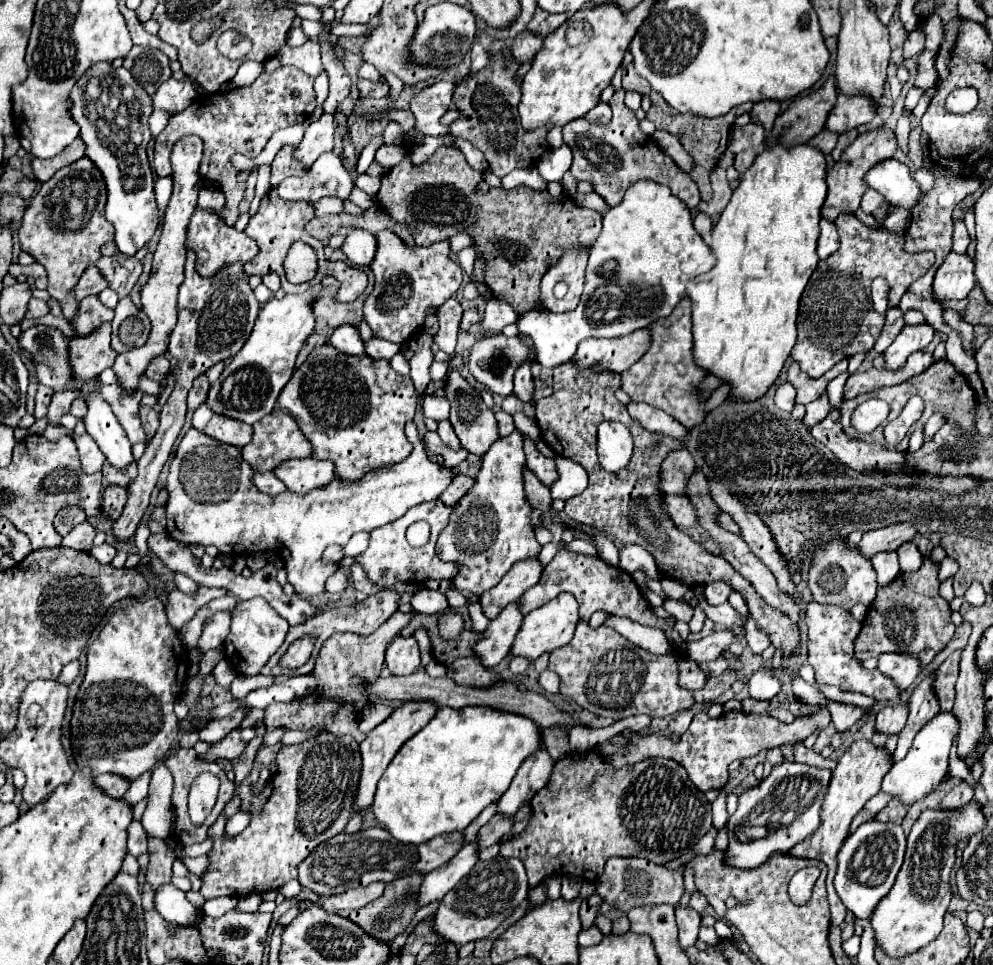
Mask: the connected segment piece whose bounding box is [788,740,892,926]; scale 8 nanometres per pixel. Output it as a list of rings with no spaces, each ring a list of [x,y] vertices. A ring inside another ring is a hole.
[[[858,740],[854,742],[844,756],[840,758],[836,770],[832,772],[828,790],[824,794],[824,802],[822,802],[822,812],[820,812],[820,826],[816,828],[816,832],[812,836],[808,836],[808,840],[802,840],[800,844],[796,844],[788,854],[796,856],[796,858],[816,858],[822,860],[828,867],[826,877],[827,899],[830,909],[830,925],[840,926],[846,918],[846,908],[840,902],[836,890],[834,890],[834,874],[836,874],[836,852],[840,850],[840,844],[844,842],[844,838],[848,836],[850,830],[850,822],[852,818],[864,808],[864,804],[880,792],[880,782],[884,778],[884,774],[890,770],[892,762],[890,762],[890,754],[886,754],[886,750],[878,750],[872,746],[872,742],[866,740]]]

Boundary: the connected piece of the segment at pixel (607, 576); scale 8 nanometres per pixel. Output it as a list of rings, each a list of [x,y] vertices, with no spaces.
[[[564,546],[558,548],[556,556],[552,558],[552,562],[544,568],[538,584],[534,588],[530,588],[518,602],[520,612],[526,616],[528,612],[532,612],[532,608],[540,608],[542,604],[554,600],[560,592],[570,592],[574,594],[574,598],[578,600],[578,612],[580,612],[580,620],[588,622],[590,616],[596,610],[604,610],[608,614],[614,616],[624,616],[630,618],[638,624],[644,626],[652,626],[652,628],[668,628],[674,626],[674,618],[670,620],[660,620],[654,616],[650,604],[646,602],[646,598],[642,596],[638,584],[632,580],[632,576],[620,568],[614,568],[610,564],[606,564],[604,560],[600,560],[598,556],[588,556],[588,554],[578,554],[572,552]]]

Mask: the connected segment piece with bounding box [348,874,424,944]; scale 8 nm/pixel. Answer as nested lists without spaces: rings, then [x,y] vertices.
[[[416,874],[416,876],[406,876],[406,878],[400,878],[400,880],[394,880],[392,884],[386,886],[384,894],[382,894],[378,900],[374,900],[372,904],[366,904],[364,908],[352,912],[352,916],[348,916],[348,918],[350,918],[354,924],[358,924],[358,926],[360,926],[368,936],[372,936],[374,940],[392,944],[392,940],[394,940],[400,932],[404,932],[404,930],[410,926],[414,914],[418,912],[416,892],[418,892],[418,888],[420,888],[422,878],[424,878],[424,876]]]

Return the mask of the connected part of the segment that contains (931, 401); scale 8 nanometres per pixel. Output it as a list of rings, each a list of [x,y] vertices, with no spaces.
[[[944,360],[944,362],[934,362],[934,364],[932,364],[928,370],[924,370],[920,376],[914,376],[914,378],[902,382],[902,384],[896,384],[896,386],[890,386],[890,388],[876,388],[876,390],[872,390],[872,392],[868,392],[868,394],[862,394],[862,396],[856,396],[854,400],[844,402],[844,404],[840,406],[840,414],[842,414],[840,422],[842,422],[842,426],[844,426],[844,432],[848,432],[850,436],[856,436],[856,430],[854,430],[850,418],[852,418],[852,412],[856,410],[858,404],[862,404],[862,402],[866,402],[866,400],[870,400],[870,398],[882,398],[882,400],[888,402],[890,408],[892,408],[888,420],[894,420],[894,418],[902,412],[902,408],[904,408],[904,404],[908,402],[908,398],[914,396],[914,394],[920,394],[922,400],[924,400],[924,416],[912,426],[910,432],[914,432],[916,428],[922,428],[924,422],[930,418],[930,414],[932,414],[934,410],[942,410],[946,418],[956,418],[964,430],[972,432],[972,416],[974,416],[976,396],[974,396],[972,388],[968,386],[966,378],[964,378],[950,362],[946,362],[946,360]]]

